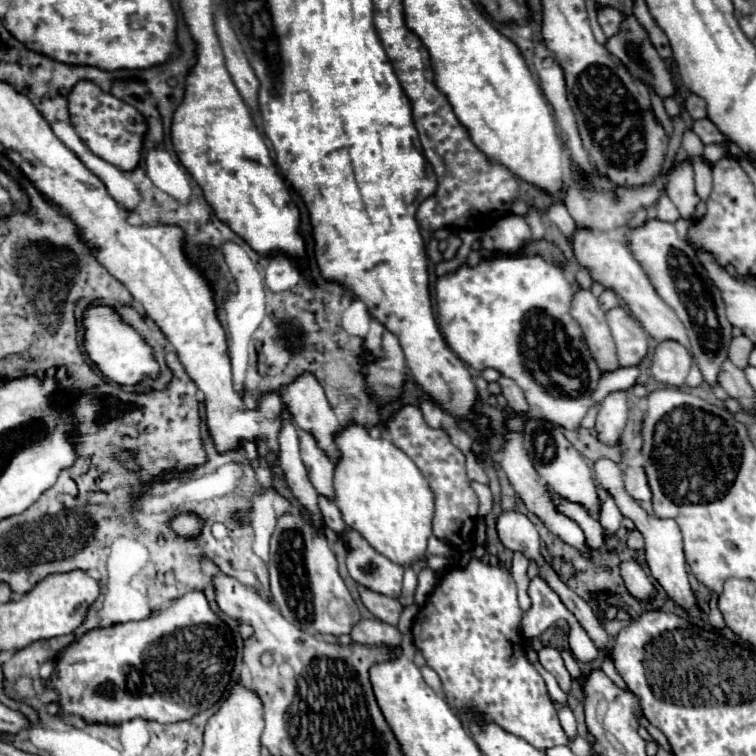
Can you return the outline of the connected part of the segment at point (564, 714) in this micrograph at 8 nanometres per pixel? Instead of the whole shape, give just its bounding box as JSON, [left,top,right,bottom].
[558,706,576,738]

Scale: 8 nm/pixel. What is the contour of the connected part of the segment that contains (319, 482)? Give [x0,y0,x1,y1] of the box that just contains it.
[300,430,334,498]

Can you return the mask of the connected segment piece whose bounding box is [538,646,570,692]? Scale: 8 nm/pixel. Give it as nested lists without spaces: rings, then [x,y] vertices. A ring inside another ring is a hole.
[[[544,646],[542,650],[538,650],[538,660],[558,680],[560,688],[564,692],[568,692],[570,690],[570,674],[568,674],[568,670],[566,670],[566,666],[562,662],[560,652],[556,648],[552,648],[552,646]]]

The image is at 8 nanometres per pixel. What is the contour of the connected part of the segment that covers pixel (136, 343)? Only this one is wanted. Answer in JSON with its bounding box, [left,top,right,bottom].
[82,304,160,386]

